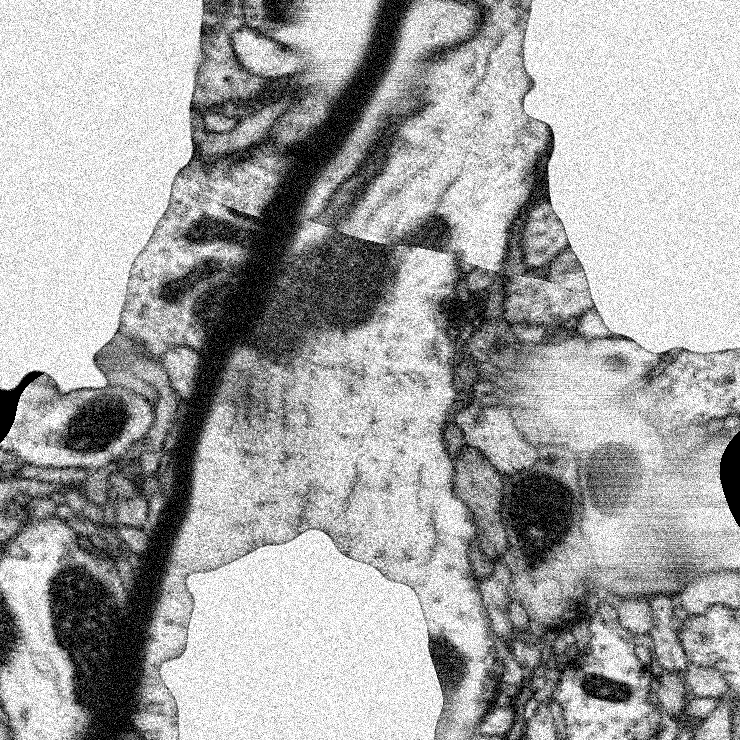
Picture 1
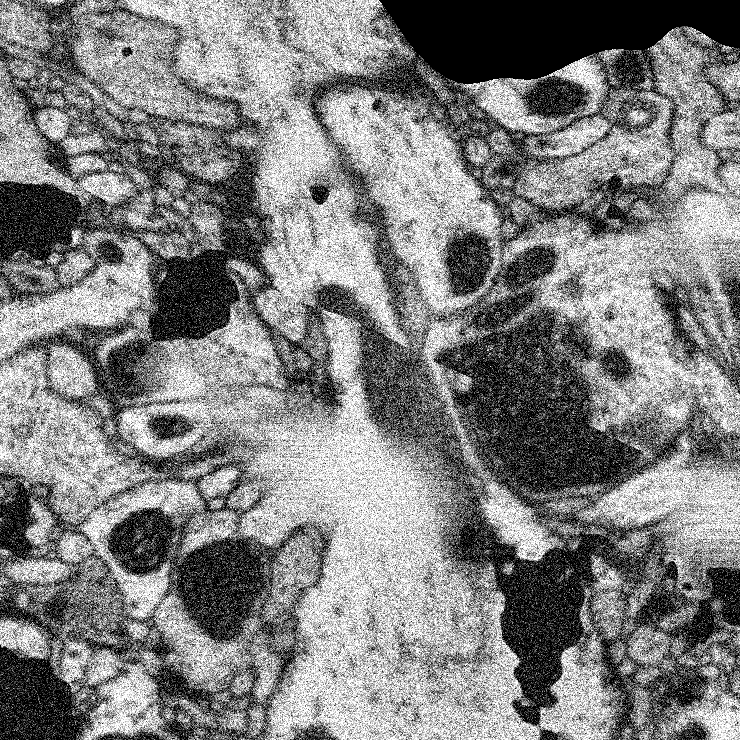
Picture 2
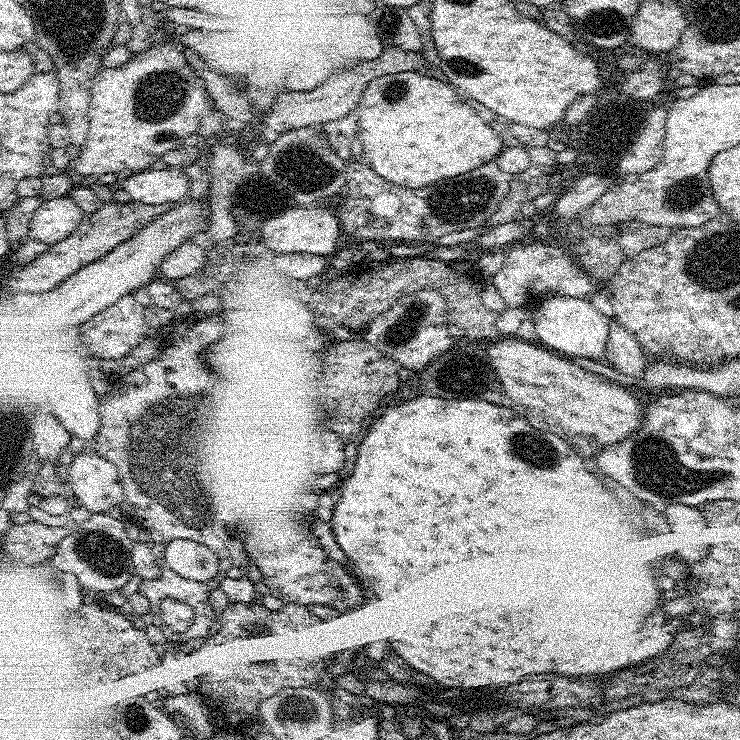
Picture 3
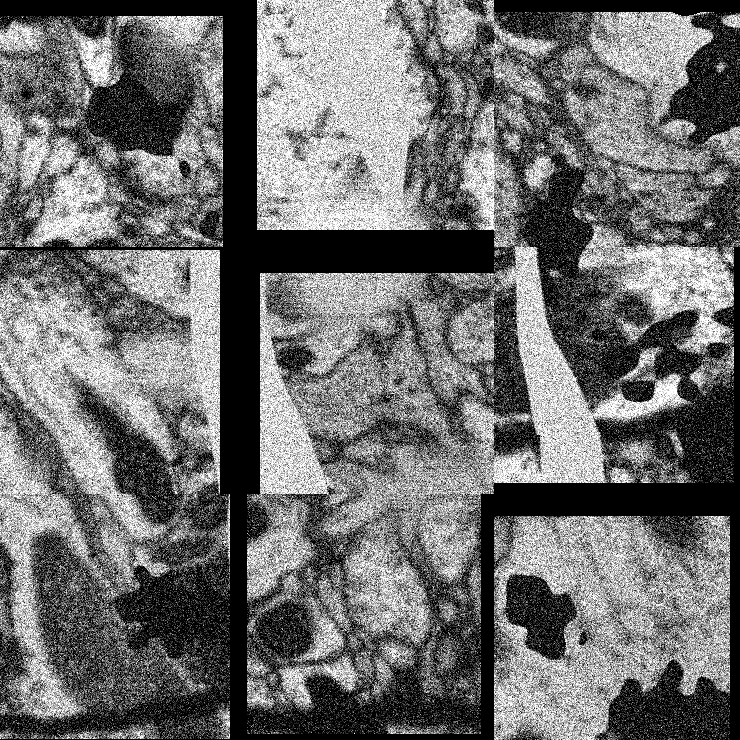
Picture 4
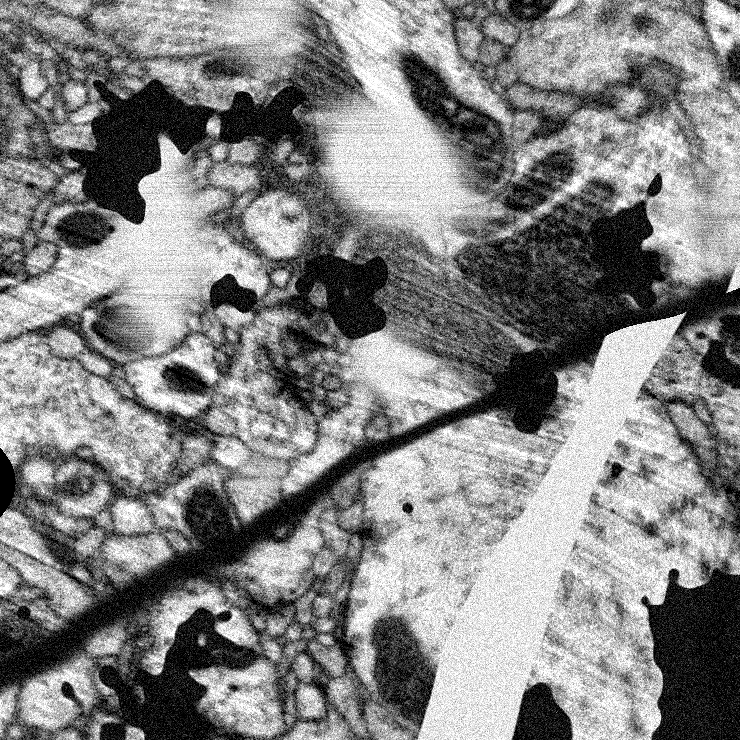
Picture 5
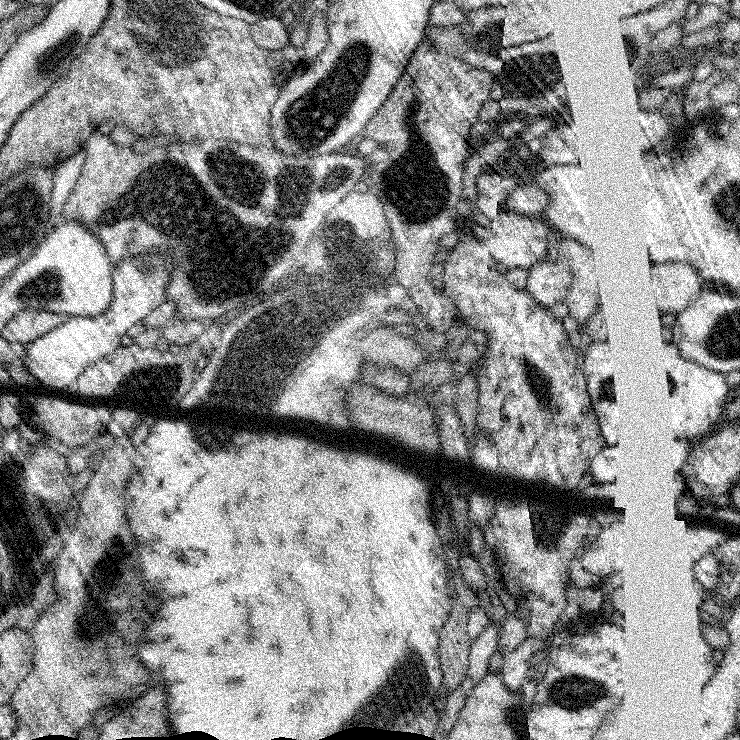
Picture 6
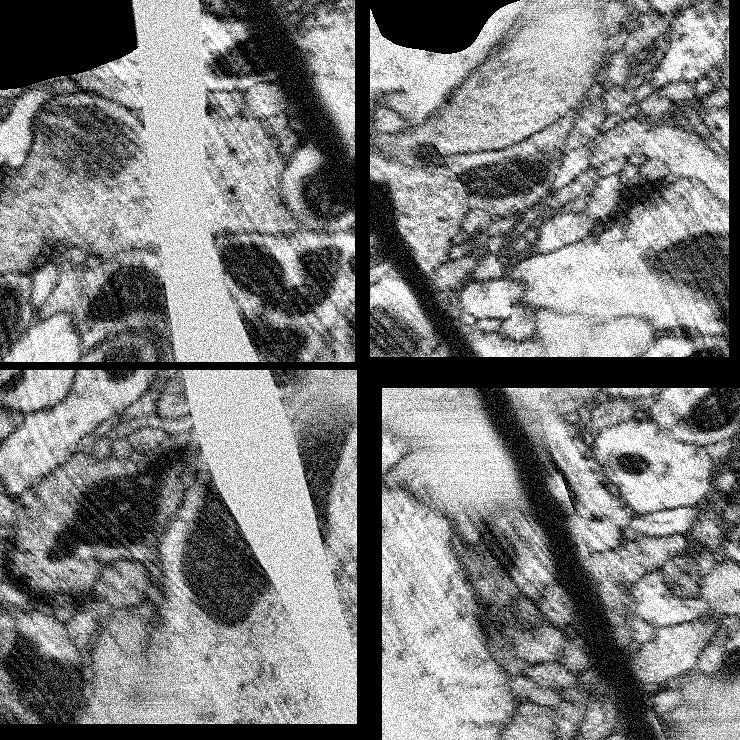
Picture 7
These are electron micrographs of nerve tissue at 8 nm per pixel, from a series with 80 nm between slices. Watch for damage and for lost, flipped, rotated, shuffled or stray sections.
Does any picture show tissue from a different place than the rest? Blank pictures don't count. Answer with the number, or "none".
3

